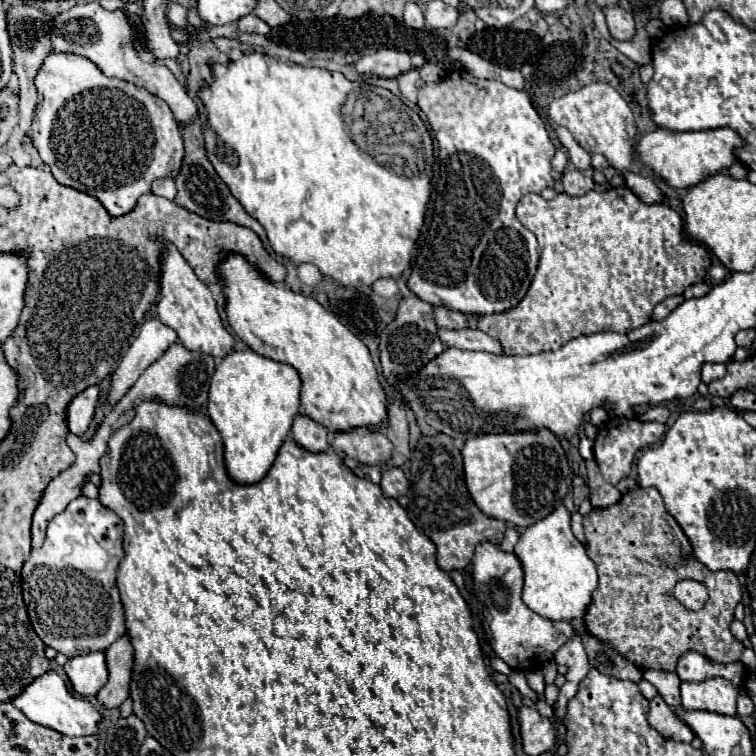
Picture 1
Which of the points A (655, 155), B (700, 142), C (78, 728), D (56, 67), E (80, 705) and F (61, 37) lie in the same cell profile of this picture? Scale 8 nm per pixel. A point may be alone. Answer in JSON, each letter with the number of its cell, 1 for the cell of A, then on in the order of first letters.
{"A":1,"B":1,"C":2,"D":3,"E":2,"F":4}

